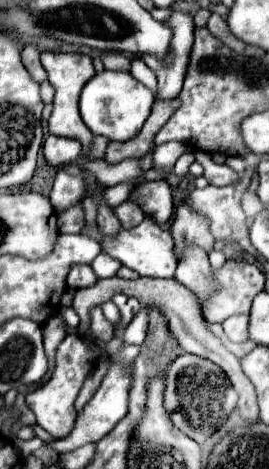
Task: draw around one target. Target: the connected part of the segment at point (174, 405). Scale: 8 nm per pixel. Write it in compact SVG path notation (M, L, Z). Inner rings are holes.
M181 354L171 364L167 374L167 388L165 388L165 410L171 414L173 424L193 438L195 442L203 442L209 438L219 424L231 414L237 404L237 392L233 390L227 374L207 358L199 358L195 354Z

